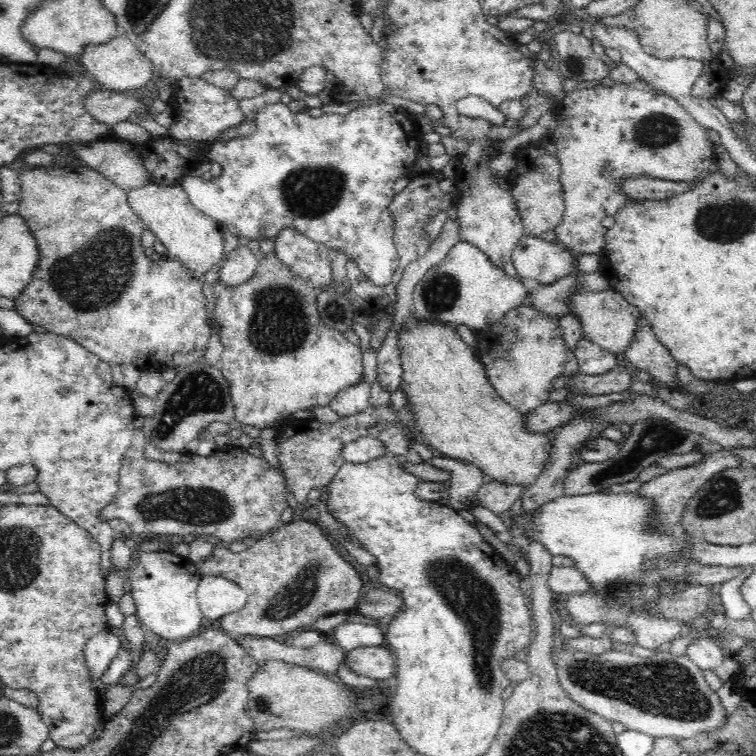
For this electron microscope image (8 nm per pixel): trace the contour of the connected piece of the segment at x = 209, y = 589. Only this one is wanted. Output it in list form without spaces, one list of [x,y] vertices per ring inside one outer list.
[[[201,576],[197,601],[204,616],[213,621],[240,610],[246,604],[247,593],[239,584],[227,578]]]

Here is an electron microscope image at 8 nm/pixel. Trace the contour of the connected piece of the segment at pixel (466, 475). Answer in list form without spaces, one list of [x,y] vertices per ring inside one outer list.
[[[436,454],[430,464],[450,474],[449,501],[457,511],[472,508],[477,504],[477,491],[483,485],[484,473],[473,464],[460,459]]]

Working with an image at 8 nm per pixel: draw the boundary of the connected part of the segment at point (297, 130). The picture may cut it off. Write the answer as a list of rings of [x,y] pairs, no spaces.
[[[276,102],[274,104],[264,104],[255,114],[255,130],[250,136],[236,137],[226,139],[224,142],[216,140],[206,150],[210,161],[219,162],[223,168],[220,176],[212,178],[209,181],[201,176],[185,175],[181,182],[183,190],[190,200],[190,203],[198,210],[201,210],[206,217],[212,218],[219,223],[223,230],[229,230],[236,237],[246,237],[249,240],[262,240],[277,238],[278,234],[285,229],[295,229],[299,234],[304,234],[307,238],[326,245],[329,250],[342,250],[349,259],[354,260],[360,271],[369,278],[376,286],[390,285],[394,273],[399,268],[399,253],[394,244],[395,218],[390,213],[390,202],[394,200],[396,194],[392,190],[394,182],[398,180],[405,172],[417,161],[416,153],[420,150],[421,129],[418,125],[416,115],[409,113],[403,107],[396,107],[389,103],[376,103],[373,105],[364,105],[352,110],[348,114],[322,113],[320,116],[308,116],[308,113],[290,112],[290,108],[285,103]]]

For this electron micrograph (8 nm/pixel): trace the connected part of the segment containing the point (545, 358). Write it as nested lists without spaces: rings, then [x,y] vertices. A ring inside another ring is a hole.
[[[524,304],[509,310],[501,318],[502,320],[498,325],[474,332],[476,337],[474,351],[484,365],[488,381],[506,403],[516,407],[523,415],[536,410],[542,404],[550,402],[548,396],[550,396],[550,391],[553,390],[552,380],[554,378],[557,376],[569,378],[580,372],[574,351],[569,350],[563,344],[559,318],[560,316],[550,318],[542,314],[540,310],[534,310],[532,306]]]

